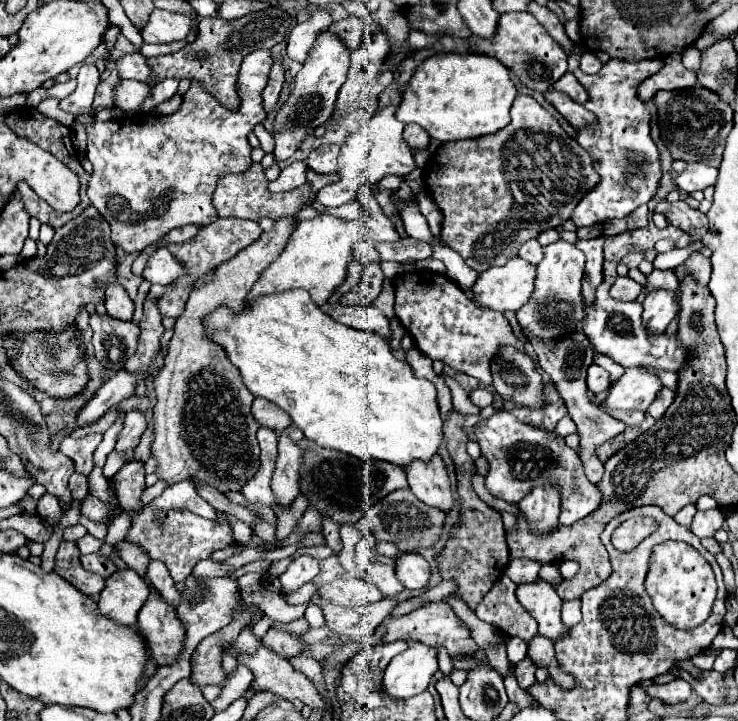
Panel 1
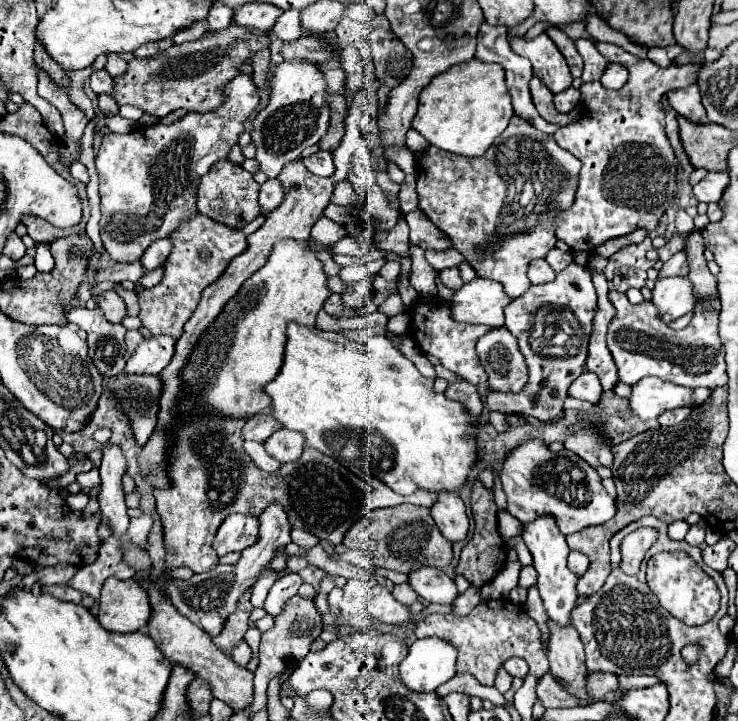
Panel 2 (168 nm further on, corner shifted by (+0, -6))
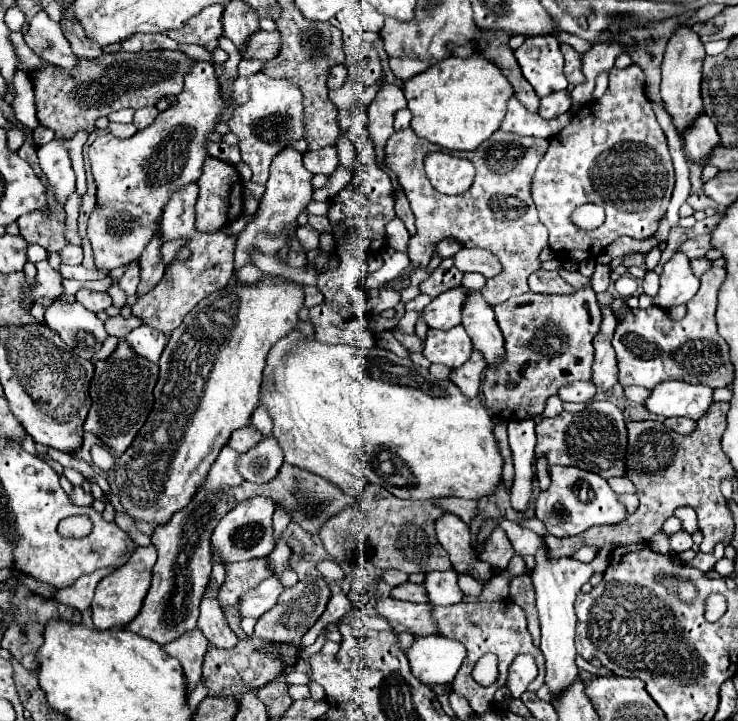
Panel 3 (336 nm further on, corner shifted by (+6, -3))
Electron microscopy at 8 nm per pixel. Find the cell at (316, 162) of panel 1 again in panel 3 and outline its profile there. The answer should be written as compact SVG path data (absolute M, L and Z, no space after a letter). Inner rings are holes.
M328 145L328 147L322 147L318 151L304 153L304 165L310 173L324 173L324 175L334 173L334 169L338 167L336 147Z

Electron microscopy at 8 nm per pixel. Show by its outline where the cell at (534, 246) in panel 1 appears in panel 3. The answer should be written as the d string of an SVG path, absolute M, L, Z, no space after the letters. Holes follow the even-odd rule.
M544 269L534 271L528 279L528 285L532 293L542 293L542 295L572 295L576 291L556 271L544 271Z

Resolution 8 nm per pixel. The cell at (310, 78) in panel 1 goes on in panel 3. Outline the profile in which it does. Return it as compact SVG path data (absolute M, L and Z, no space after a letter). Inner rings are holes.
M256 73L250 77L238 77L230 87L230 99L234 111L226 125L238 137L242 161L246 161L252 169L252 181L264 185L268 181L268 169L274 155L288 147L288 139L304 135L302 93L286 79L270 79Z

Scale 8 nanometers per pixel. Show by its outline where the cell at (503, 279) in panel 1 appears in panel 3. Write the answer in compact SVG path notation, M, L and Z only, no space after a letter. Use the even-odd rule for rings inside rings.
M456 287L444 291L442 295L434 297L420 317L426 321L430 329L452 329L462 321L462 303L466 301L466 287Z

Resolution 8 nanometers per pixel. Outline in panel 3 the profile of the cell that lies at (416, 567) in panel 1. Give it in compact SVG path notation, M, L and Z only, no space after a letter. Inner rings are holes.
M454 569L450 571L432 571L426 575L424 583L428 591L428 599L434 605L454 605L460 603L464 593L458 587L458 573Z

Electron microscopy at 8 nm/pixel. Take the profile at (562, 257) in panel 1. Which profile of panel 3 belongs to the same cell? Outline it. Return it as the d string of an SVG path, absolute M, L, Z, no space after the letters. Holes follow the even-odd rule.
M576 289L574 295L522 295L494 307L496 323L504 337L504 363L494 369L486 369L486 381L482 385L486 407L504 421L532 419L544 411L544 403L550 395L556 395L564 383L590 381L594 361L594 337L602 323L602 311L596 303L592 289ZM540 329L552 329L562 341L564 349L550 357L542 353L542 347L534 345L534 335Z

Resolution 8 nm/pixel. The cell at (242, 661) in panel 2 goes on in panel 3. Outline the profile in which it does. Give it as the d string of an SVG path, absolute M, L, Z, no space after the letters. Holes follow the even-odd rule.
M214 563L212 567L212 579L210 579L210 587L206 587L206 593L202 597L202 605L200 605L200 619L198 619L198 627L202 629L202 633L206 635L206 639L222 649L230 649L238 643L236 633L228 627L222 607L218 605L218 591L220 585L224 581L226 569L220 563Z

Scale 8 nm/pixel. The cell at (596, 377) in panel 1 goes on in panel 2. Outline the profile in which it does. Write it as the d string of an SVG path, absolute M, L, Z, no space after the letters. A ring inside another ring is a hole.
M584 370L570 386L568 390L570 396L578 398L578 400L588 400L592 404L600 402L600 396L602 396L602 384L598 380L598 376L590 370Z

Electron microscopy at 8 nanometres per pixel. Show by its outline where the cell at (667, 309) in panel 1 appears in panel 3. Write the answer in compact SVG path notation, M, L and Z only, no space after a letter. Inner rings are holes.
M676 253L660 275L660 291L654 299L654 305L670 309L680 303L688 303L700 287L700 279L690 269L690 259L686 253Z

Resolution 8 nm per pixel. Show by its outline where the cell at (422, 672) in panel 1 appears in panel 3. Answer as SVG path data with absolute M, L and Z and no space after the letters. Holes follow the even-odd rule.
M442 635L416 637L406 657L422 683L452 683L466 657L466 647Z

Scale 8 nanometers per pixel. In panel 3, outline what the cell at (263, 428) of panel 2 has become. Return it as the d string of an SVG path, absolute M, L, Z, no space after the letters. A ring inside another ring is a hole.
M246 425L246 427L242 427L242 429L238 429L238 431L234 431L234 433L230 435L228 447L232 447L232 449L238 451L238 453L246 453L246 451L250 451L258 441L262 441L262 433L256 431L252 425Z

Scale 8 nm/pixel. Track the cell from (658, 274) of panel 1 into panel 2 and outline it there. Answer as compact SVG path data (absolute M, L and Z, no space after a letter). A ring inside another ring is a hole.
M684 252L674 254L668 262L664 262L664 266L658 272L658 280L662 278L674 278L674 276L686 276L688 274L688 262Z

